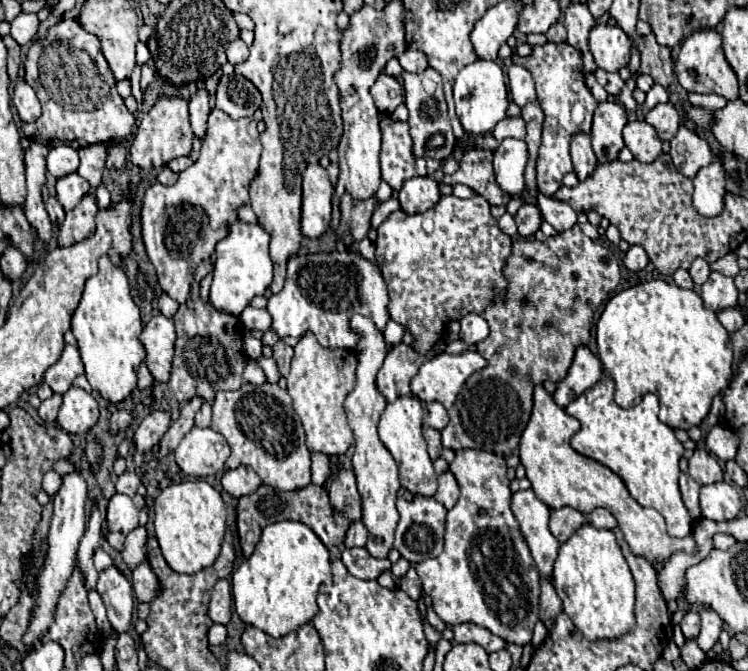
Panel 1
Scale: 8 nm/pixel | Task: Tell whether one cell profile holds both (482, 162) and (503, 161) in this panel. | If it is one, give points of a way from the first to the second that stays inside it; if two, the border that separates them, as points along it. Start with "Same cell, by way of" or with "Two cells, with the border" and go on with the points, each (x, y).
Two cells, with the border (493, 152), (493, 169), (496, 182), (498, 183), (498, 186), (500, 186), (500, 188), (503, 190), (503, 193), (506, 193), (507, 197), (511, 197)

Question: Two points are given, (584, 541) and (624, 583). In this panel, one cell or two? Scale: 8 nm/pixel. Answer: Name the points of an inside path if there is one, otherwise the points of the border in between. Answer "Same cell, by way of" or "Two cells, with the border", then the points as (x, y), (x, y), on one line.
Same cell, by way of (603, 561)

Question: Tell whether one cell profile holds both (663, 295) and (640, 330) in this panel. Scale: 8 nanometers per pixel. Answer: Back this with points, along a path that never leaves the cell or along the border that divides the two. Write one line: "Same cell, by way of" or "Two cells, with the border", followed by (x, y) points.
Same cell, by way of (660, 319)

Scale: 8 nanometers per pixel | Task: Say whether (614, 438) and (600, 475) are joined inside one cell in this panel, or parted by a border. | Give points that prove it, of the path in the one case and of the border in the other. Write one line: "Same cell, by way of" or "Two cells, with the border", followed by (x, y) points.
Two cells, with the border (570, 444), (582, 456), (596, 460), (596, 462), (603, 464), (606, 468), (610, 468), (614, 474), (617, 474), (633, 498)

